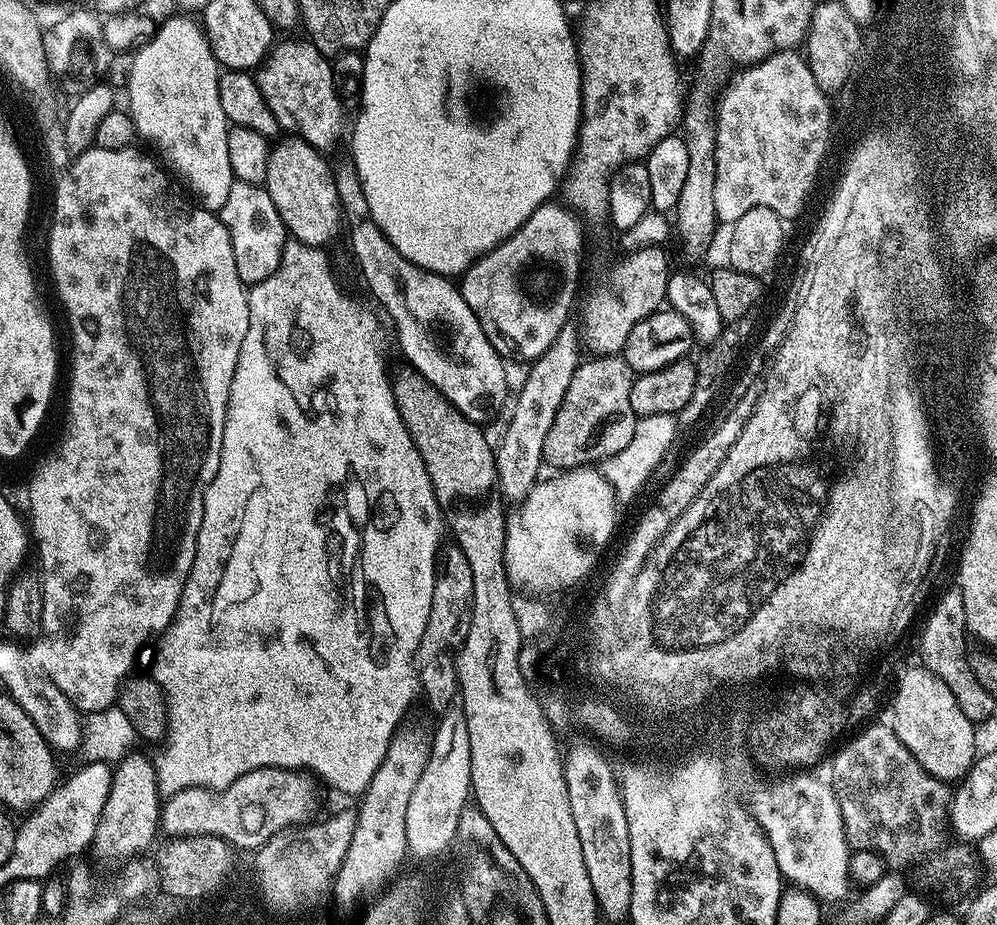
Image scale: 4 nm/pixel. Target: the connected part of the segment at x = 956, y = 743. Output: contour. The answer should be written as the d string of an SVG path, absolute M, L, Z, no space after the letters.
M923 666L905 667L902 674L905 682L901 685L900 699L892 703L890 712L896 717L890 720L897 738L910 750L913 760L925 768L938 781L959 782L968 774L977 759L977 725L962 714L950 687L942 678L929 672Z

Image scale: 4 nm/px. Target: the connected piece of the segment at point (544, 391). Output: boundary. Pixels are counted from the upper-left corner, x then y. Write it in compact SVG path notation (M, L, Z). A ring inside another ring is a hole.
M565 330L559 332L551 346L529 365L530 370L518 396L516 398L515 395L513 399L514 408L508 426L495 449L497 487L505 501L521 503L538 482L538 474L544 464L546 435L553 426L554 415L558 412L566 389L574 378L574 370L582 362L580 348L582 352L581 335L578 332L576 334L571 330Z

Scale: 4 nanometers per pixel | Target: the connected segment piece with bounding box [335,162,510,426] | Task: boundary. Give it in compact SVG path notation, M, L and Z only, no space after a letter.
M345 162L341 168L337 167L335 169L336 174L336 189L338 190L338 196L340 198L340 207L344 209L344 214L347 220L346 236L348 232L348 244L352 247L352 252L356 255L356 264L360 267L360 272L364 275L364 284L366 287L372 291L372 296L377 300L378 303L384 304L386 311L392 315L392 320L396 323L396 336L400 339L400 348L404 351L404 356L413 364L415 371L419 375L423 376L424 379L430 381L436 389L441 392L448 401L453 404L453 406L459 410L462 415L466 418L473 420L475 424L484 426L487 425L487 420L492 420L500 411L504 408L504 403L506 405L509 403L510 394L508 396L508 372L504 369L504 364L506 364L505 357L501 356L495 346L490 342L490 338L486 338L486 334L482 330L482 326L478 322L478 318L474 318L474 310L470 310L470 306L466 306L464 301L464 295L459 290L459 287L449 277L439 276L436 272L428 272L424 268L420 268L414 262L410 262L403 254L400 253L395 246L392 245L386 238L386 234L380 227L372 221L372 217L368 214L368 203L366 202L366 194L362 190L362 182L360 181L360 176L356 172L356 165L351 162Z

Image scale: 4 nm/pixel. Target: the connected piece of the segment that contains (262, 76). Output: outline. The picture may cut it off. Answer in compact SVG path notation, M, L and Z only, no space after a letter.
M307 39L277 43L263 64L255 69L254 75L256 84L285 133L321 150L334 147L343 136L345 139L346 104L336 90L329 57L318 51Z

